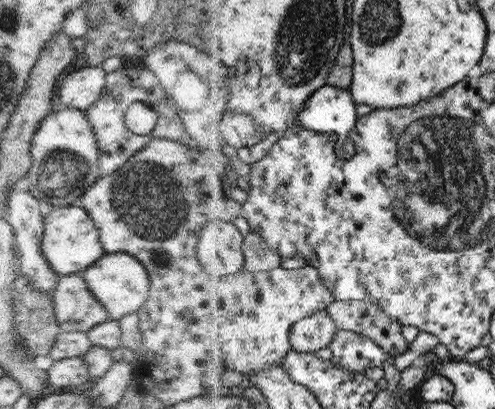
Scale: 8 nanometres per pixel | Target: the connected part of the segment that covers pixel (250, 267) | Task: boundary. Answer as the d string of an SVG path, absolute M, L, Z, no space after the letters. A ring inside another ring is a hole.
M247 230L245 242L246 266L244 271L266 272L282 266L283 256L271 248L262 235Z

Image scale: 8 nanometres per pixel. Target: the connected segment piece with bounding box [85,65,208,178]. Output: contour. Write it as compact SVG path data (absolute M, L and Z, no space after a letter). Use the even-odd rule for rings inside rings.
M120 66L120 68L106 73L106 84L100 93L99 99L89 106L85 113L94 129L94 136L98 147L100 178L113 174L131 156L142 150L154 138L170 139L184 143L191 149L208 151L197 143L184 128L183 120L178 114L177 104L174 99L165 93L163 86L158 82L155 72L145 66ZM133 102L147 102L158 113L156 126L145 135L134 134L125 125L126 109Z

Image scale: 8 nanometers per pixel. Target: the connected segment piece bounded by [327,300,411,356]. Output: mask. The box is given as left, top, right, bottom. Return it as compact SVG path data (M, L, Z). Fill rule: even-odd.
M367 300L336 301L327 312L340 331L360 332L383 345L392 356L402 356L410 350L401 320L390 316L382 305Z

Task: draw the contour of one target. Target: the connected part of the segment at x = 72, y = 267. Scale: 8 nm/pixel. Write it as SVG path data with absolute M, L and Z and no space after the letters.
M56 206L44 218L42 233L42 255L49 261L56 273L83 276L85 270L92 266L104 253L100 243L99 232L86 209L82 206Z

